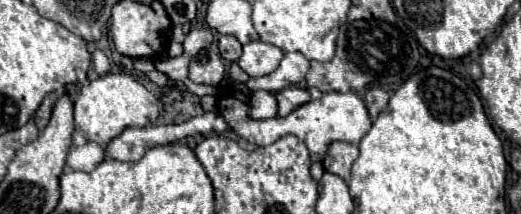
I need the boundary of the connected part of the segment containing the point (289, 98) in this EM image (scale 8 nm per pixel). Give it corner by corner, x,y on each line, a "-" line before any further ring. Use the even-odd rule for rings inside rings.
288,87
288,89
282,89
280,93
276,93
276,99
278,99
278,115
280,117
286,117
292,109
304,105
310,101
310,93
308,89
302,89
302,87

